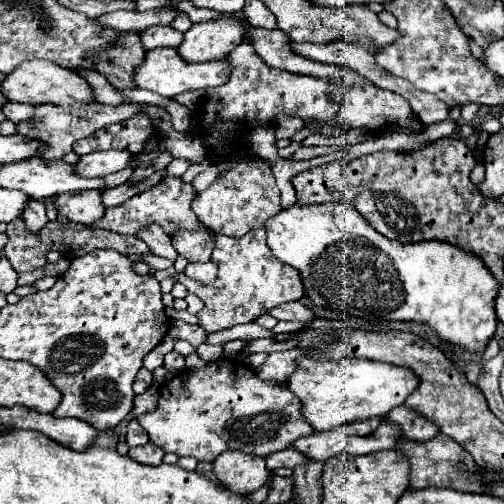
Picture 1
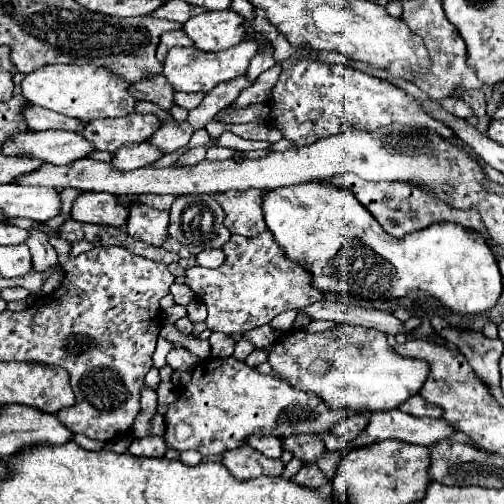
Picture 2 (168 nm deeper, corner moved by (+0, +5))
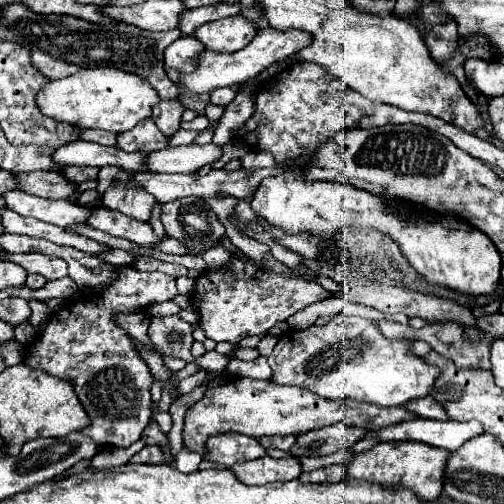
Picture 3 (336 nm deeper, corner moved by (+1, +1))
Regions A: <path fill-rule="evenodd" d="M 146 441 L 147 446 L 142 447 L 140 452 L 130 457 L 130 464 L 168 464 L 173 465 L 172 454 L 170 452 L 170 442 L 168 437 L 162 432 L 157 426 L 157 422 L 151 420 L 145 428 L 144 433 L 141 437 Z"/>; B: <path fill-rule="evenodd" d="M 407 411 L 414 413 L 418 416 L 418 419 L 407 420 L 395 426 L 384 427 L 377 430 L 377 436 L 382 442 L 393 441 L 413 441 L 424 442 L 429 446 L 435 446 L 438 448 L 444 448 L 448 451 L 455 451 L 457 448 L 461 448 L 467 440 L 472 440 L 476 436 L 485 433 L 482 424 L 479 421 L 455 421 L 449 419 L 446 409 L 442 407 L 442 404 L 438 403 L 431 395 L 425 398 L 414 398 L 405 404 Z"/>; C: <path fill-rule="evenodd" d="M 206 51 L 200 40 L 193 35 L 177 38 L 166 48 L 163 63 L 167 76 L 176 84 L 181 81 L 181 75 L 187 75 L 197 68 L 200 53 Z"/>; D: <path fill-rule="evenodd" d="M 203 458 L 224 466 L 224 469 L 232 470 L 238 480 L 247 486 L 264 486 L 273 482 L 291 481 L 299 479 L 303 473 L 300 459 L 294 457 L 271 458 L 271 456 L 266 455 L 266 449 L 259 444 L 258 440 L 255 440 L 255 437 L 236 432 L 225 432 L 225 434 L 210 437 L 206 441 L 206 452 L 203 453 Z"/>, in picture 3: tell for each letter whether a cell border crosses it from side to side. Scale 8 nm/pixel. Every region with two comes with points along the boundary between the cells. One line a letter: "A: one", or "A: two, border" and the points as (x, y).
A: two, border (147, 445), (155, 444), (161, 448), (163, 463)
B: two, border (418, 417), (441, 420), (449, 419)
C: one
D: two, border (266, 455), (236, 462), (229, 468)

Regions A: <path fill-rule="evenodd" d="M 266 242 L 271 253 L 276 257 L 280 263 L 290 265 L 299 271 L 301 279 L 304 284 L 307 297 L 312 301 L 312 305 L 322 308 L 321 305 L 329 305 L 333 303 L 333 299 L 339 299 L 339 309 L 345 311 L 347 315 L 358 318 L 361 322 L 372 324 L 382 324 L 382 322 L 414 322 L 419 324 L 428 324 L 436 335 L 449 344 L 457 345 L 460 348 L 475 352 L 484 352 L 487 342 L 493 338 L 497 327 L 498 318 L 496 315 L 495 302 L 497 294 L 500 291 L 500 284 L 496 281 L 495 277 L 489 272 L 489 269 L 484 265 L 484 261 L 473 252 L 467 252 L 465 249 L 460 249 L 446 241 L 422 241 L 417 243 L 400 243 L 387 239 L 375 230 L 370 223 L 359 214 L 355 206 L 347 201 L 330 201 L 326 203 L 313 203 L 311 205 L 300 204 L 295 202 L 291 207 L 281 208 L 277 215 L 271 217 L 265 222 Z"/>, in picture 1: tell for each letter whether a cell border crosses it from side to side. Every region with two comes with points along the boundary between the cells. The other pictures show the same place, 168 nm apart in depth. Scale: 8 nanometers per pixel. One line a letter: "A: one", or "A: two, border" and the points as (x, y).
A: one

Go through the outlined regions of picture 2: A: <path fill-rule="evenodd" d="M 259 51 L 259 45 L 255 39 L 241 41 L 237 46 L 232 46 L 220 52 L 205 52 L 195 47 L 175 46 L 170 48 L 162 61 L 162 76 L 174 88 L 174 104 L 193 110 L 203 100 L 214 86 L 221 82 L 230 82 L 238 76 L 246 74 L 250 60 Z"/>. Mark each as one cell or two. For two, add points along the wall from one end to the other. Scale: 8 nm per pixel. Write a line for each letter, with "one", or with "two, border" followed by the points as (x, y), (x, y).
A: two, border (174, 91), (201, 91), (204, 93)

